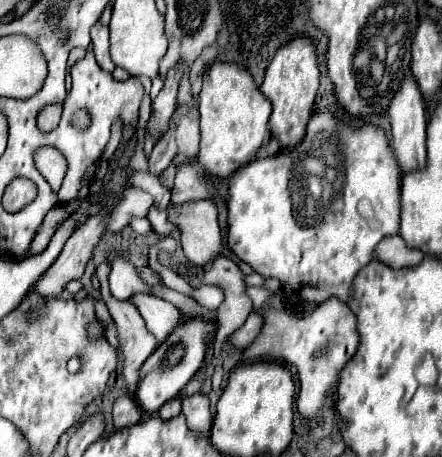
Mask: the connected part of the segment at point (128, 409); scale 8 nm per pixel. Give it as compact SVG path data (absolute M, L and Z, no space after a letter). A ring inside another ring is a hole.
M122 396L116 400L112 411L113 425L120 428L128 428L136 424L142 418L142 412L134 400L128 400L128 396Z

